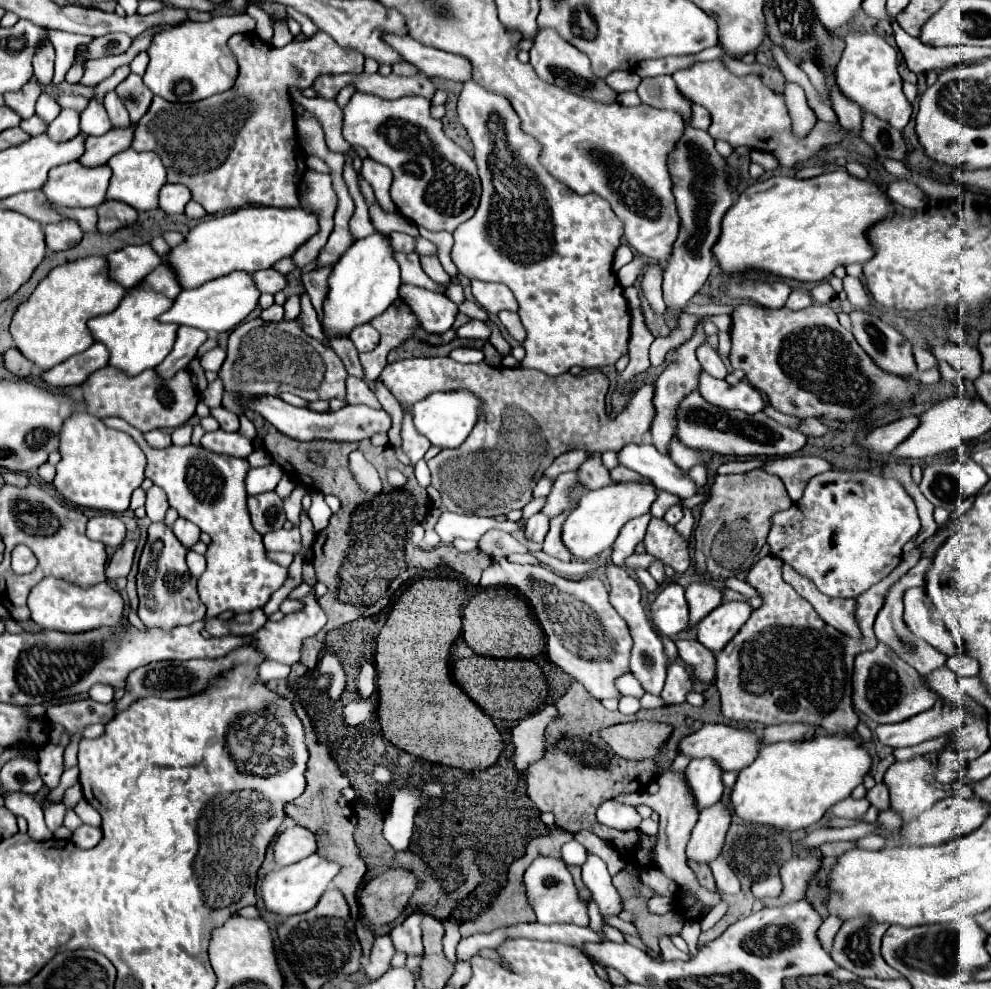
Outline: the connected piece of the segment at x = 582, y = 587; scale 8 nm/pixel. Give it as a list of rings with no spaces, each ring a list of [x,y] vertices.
[[[493,558],[493,564],[481,576],[481,588],[493,586],[513,586],[529,602],[545,632],[547,656],[553,664],[579,680],[597,700],[619,696],[613,680],[629,670],[633,640],[625,620],[611,606],[609,592],[601,580],[585,578],[573,582],[557,576],[545,566],[513,564],[505,558]]]

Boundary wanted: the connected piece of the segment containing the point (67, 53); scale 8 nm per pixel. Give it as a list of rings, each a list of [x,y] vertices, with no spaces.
[[[49,30],[49,40],[55,46],[57,58],[55,58],[55,76],[53,80],[63,80],[65,72],[71,68],[73,58],[75,58],[75,48],[79,44],[87,45],[92,40],[89,36],[77,36],[77,34],[67,34],[59,30]]]

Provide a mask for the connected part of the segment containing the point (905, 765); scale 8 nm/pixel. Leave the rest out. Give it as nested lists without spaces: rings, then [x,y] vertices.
[[[921,754],[911,760],[905,760],[905,762],[895,762],[887,770],[885,782],[887,782],[889,794],[891,794],[891,808],[897,810],[905,822],[913,820],[923,810],[929,810],[937,800],[943,800],[945,796],[961,796],[965,800],[975,798],[975,792],[963,782],[951,782],[951,784],[937,782],[935,780],[937,770],[939,770],[939,760],[935,760],[935,754]]]

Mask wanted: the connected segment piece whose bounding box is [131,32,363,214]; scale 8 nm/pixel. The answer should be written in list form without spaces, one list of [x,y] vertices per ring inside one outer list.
[[[253,32],[235,34],[229,38],[227,44],[239,64],[239,78],[233,88],[193,104],[171,104],[155,96],[147,114],[139,120],[135,128],[131,148],[139,152],[157,152],[167,168],[167,182],[191,188],[191,198],[199,202],[207,210],[207,214],[217,214],[249,204],[297,208],[299,184],[307,170],[307,154],[297,140],[289,86],[297,86],[299,90],[303,90],[311,86],[321,74],[359,74],[363,72],[363,56],[339,46],[325,32],[317,32],[309,40],[295,40],[285,48],[275,48],[263,42]]]

